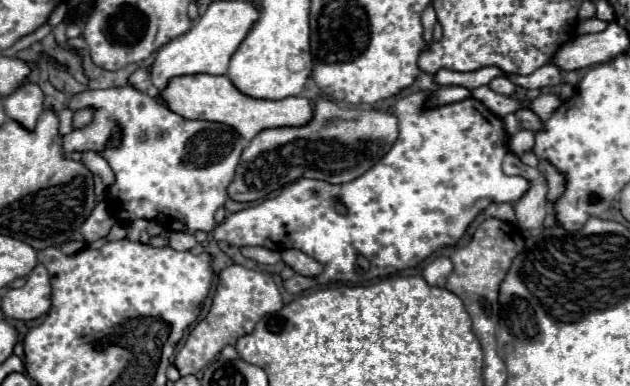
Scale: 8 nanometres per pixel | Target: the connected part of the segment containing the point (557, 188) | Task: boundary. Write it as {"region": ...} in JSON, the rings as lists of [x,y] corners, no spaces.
{"region":[[[541,161],[541,163],[539,163],[539,171],[543,171],[543,173],[547,175],[547,183],[549,183],[547,201],[549,201],[549,203],[553,203],[553,201],[563,193],[565,179],[563,179],[563,175],[561,175],[557,169],[553,169],[547,161]]]}

